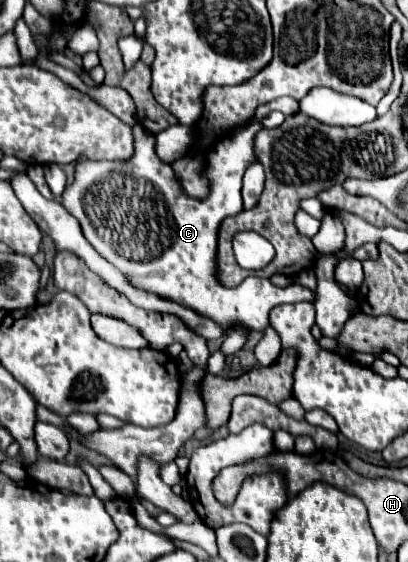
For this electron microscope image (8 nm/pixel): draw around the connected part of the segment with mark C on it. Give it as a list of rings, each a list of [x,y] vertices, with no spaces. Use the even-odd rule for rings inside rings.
[[[278,97],[262,107],[256,109],[256,115],[252,121],[238,133],[228,135],[210,151],[206,175],[210,179],[212,191],[206,199],[190,199],[182,193],[180,185],[174,179],[174,173],[170,171],[170,165],[164,163],[156,155],[156,137],[140,127],[138,123],[132,127],[134,135],[134,153],[128,161],[122,163],[110,163],[110,161],[80,161],[76,165],[74,183],[70,183],[62,195],[62,205],[70,215],[74,215],[82,227],[82,233],[86,235],[86,241],[98,251],[100,257],[104,257],[108,263],[112,263],[130,285],[136,289],[154,293],[162,299],[174,301],[182,307],[188,307],[196,311],[202,317],[212,319],[218,323],[224,331],[232,327],[242,327],[250,331],[264,331],[268,327],[268,313],[272,307],[282,303],[300,303],[300,301],[312,301],[314,293],[302,285],[288,285],[288,287],[276,287],[268,279],[262,277],[248,277],[242,281],[240,287],[226,287],[218,279],[218,229],[220,223],[226,217],[238,215],[242,207],[242,177],[244,171],[250,167],[250,163],[256,161],[254,157],[254,137],[262,129],[262,119],[268,117],[272,111],[280,111],[284,115],[298,113],[298,101],[290,97]]]

